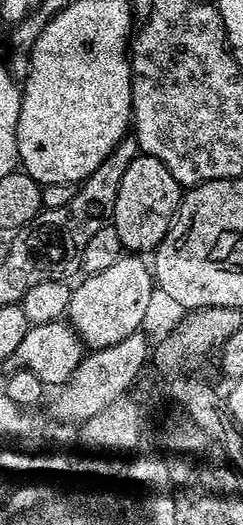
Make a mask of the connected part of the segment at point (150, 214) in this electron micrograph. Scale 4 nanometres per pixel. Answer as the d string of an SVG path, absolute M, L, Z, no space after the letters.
M137 155L130 169L122 173L122 185L118 185L118 201L114 201L114 213L110 223L115 227L125 252L148 253L156 248L172 230L173 222L180 210L182 188L177 179L154 157Z

